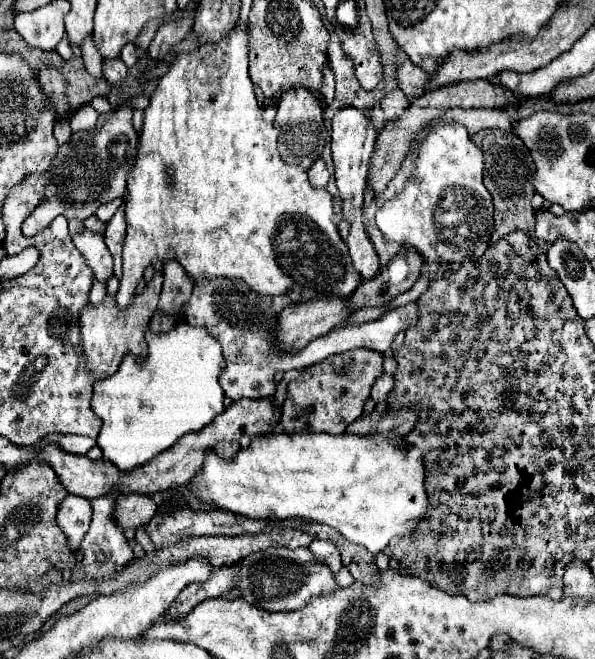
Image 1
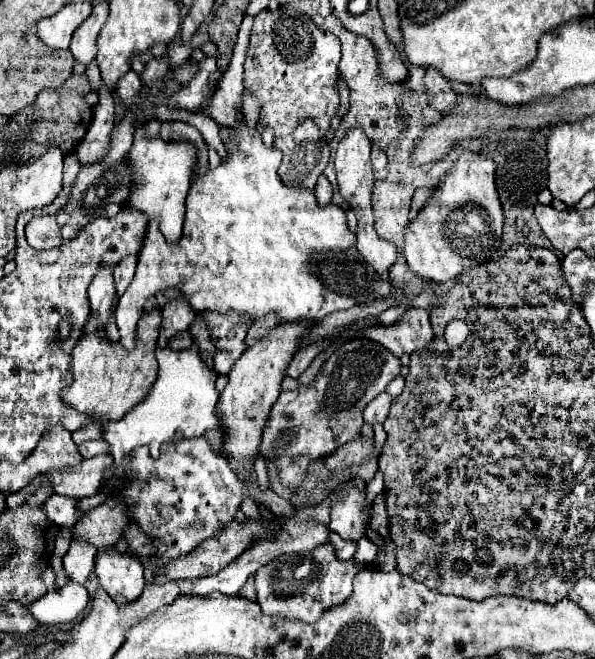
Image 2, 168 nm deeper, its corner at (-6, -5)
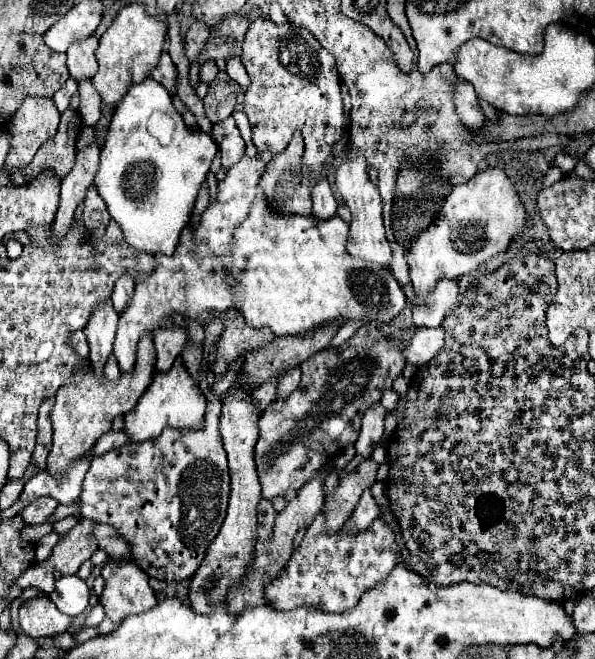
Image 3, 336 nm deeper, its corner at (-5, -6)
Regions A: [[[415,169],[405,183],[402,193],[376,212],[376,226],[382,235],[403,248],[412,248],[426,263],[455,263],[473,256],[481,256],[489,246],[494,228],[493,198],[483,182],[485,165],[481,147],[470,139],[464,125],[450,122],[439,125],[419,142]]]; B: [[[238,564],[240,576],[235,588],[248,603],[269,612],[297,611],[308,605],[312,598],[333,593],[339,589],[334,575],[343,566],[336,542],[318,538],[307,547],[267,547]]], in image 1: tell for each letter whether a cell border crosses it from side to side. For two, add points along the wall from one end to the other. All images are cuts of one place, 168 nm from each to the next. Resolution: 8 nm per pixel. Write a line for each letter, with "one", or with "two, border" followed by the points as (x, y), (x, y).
A: one
B: two, border (309, 546), (308, 548), (311, 552), (335, 573)

